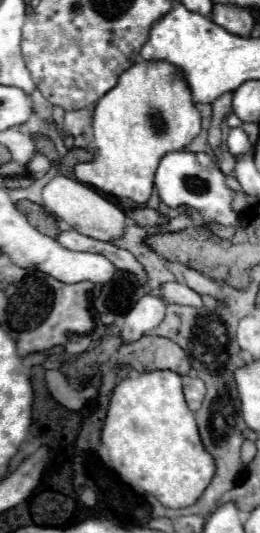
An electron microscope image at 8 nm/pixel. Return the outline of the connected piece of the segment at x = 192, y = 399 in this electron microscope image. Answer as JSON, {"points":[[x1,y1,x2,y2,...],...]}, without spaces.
{"points":[[184,376,184,396,186,396,186,404,192,412,200,410,204,394,206,394,206,386,204,382,200,382,200,378,192,378,192,376]]}

